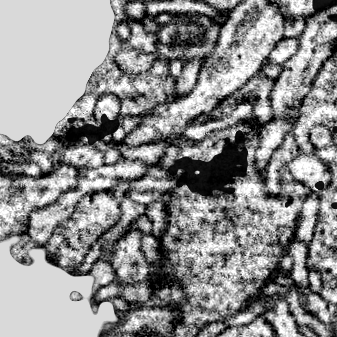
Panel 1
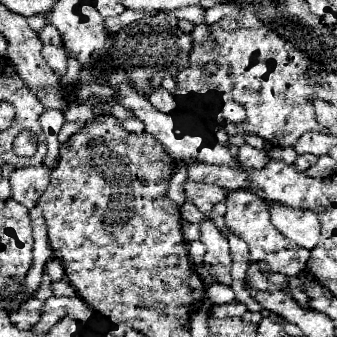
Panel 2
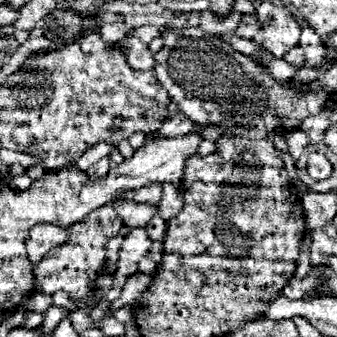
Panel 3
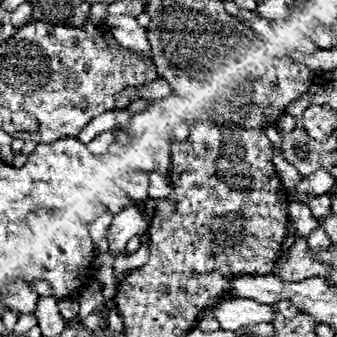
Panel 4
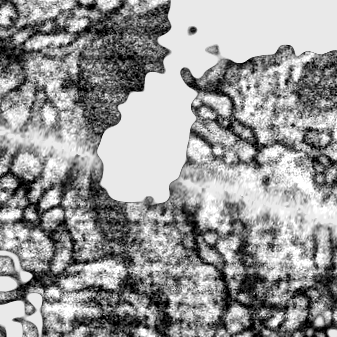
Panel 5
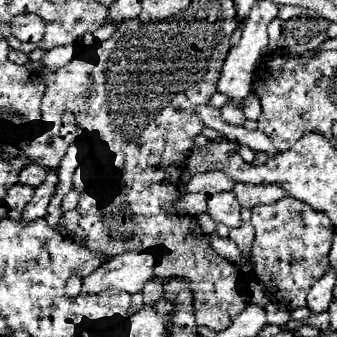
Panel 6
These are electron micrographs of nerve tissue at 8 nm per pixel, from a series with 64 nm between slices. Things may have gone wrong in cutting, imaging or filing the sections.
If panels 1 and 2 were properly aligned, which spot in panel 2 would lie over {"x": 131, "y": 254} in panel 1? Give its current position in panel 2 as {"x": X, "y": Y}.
{"x": 213, "y": 261}

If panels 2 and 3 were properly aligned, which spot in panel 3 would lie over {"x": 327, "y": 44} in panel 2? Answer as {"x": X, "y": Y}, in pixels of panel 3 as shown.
{"x": 22, "y": 60}

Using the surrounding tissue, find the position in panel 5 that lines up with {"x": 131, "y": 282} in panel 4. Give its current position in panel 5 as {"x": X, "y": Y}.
{"x": 209, "y": 282}

